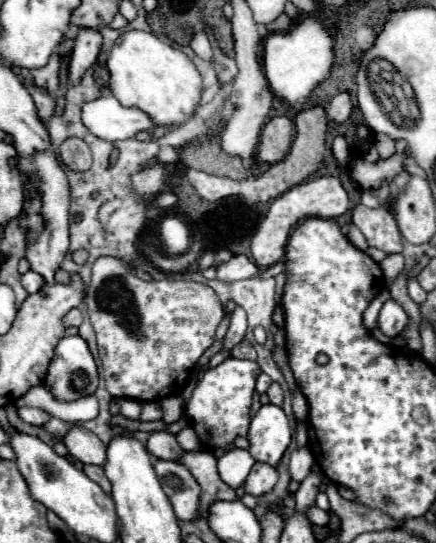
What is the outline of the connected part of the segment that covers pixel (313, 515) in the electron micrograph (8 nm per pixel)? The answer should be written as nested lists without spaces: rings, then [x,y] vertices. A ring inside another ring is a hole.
[[[318,507],[308,509],[308,517],[314,525],[328,525],[328,521],[330,521],[330,513],[324,509],[318,509]]]

